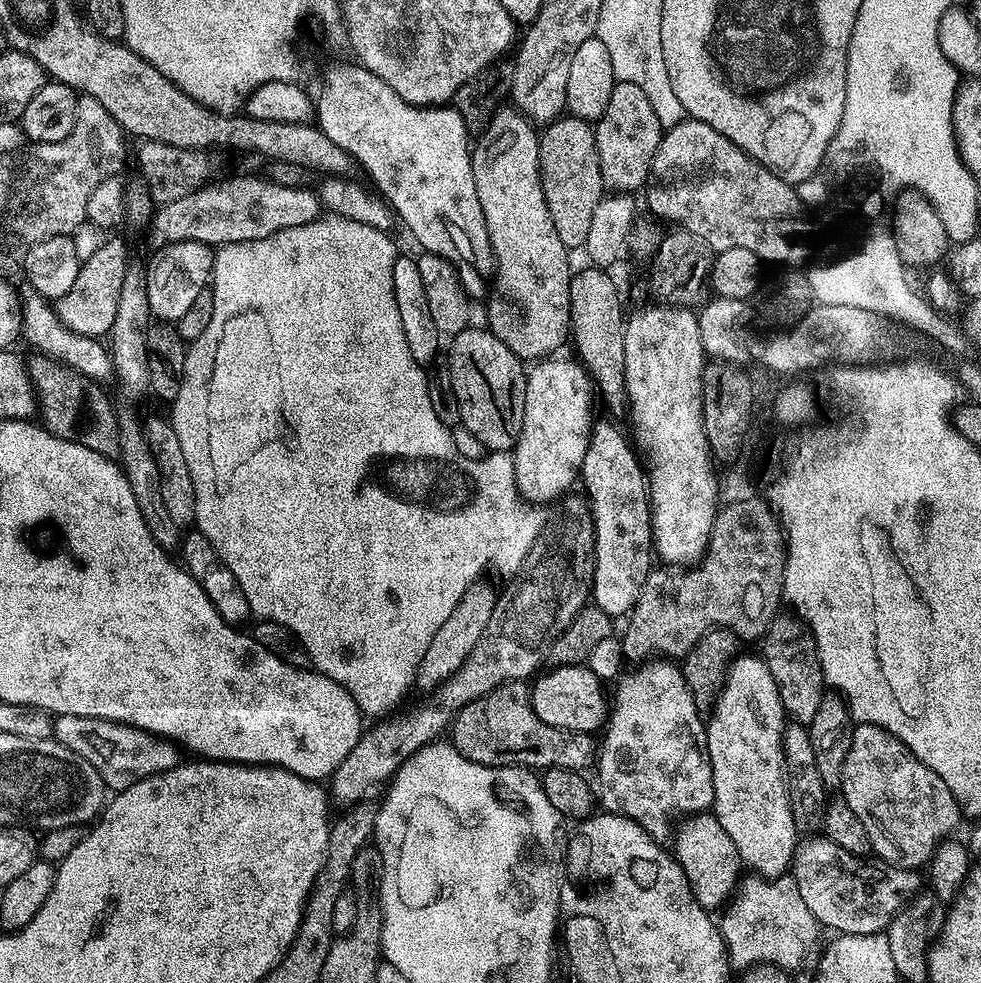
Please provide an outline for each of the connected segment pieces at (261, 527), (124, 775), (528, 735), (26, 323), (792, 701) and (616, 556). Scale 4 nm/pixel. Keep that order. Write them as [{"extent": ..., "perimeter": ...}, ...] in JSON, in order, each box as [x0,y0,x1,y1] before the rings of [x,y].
[{"extent":[170,214,544,718],"perimeter":[[[328,214],[328,215],[325,215],[325,216],[324,216],[324,217],[323,217],[323,218],[321,218],[321,219],[318,219],[318,220],[315,220],[315,221],[314,221],[314,222],[310,222],[310,223],[309,223],[309,224],[307,224],[307,225],[306,225],[306,226],[290,226],[290,230],[282,230],[282,231],[281,231],[281,232],[279,232],[279,233],[278,233],[278,234],[270,234],[270,238],[262,238],[262,239],[261,239],[261,240],[251,240],[251,241],[250,241],[250,242],[238,242],[238,243],[237,243],[237,244],[221,244],[221,245],[219,245],[219,247],[217,247],[217,248],[216,248],[216,249],[215,249],[215,252],[214,252],[214,255],[213,255],[213,257],[212,257],[212,279],[211,279],[211,281],[210,281],[210,291],[211,291],[211,293],[212,293],[212,301],[213,301],[213,302],[214,302],[214,314],[213,314],[213,315],[212,315],[212,317],[211,317],[211,318],[210,318],[210,326],[206,326],[206,330],[205,330],[205,331],[204,331],[204,333],[203,333],[203,334],[202,334],[202,338],[198,338],[198,339],[197,339],[197,340],[195,340],[195,341],[193,341],[193,342],[192,342],[192,343],[189,343],[189,344],[188,344],[188,345],[187,345],[187,349],[188,349],[188,353],[187,353],[187,354],[186,354],[186,362],[185,362],[185,363],[184,363],[184,369],[183,369],[183,370],[182,370],[182,378],[181,378],[181,379],[180,379],[180,389],[179,389],[179,390],[178,390],[178,398],[177,398],[177,399],[176,399],[176,400],[174,400],[174,401],[171,401],[171,404],[170,404],[170,408],[172,408],[172,416],[171,416],[171,415],[170,415],[170,422],[171,422],[171,423],[172,423],[172,425],[173,425],[173,426],[174,426],[174,434],[178,434],[178,442],[179,442],[179,443],[180,443],[180,444],[181,444],[181,445],[182,445],[182,455],[184,455],[184,456],[185,456],[185,458],[186,458],[186,467],[188,467],[188,469],[190,469],[190,482],[194,482],[194,498],[195,498],[195,499],[196,499],[196,519],[195,519],[195,521],[194,521],[194,524],[195,524],[195,527],[196,527],[196,528],[197,528],[197,529],[198,529],[198,530],[199,530],[199,531],[200,531],[200,532],[201,532],[201,533],[202,533],[202,534],[206,534],[206,538],[210,538],[210,542],[214,542],[214,550],[218,550],[218,554],[219,554],[219,555],[220,555],[220,561],[221,561],[221,562],[223,562],[223,563],[224,563],[224,564],[225,564],[225,566],[226,566],[226,567],[228,567],[228,568],[229,568],[229,569],[230,569],[230,570],[234,570],[234,578],[238,578],[238,586],[242,586],[242,594],[246,594],[246,602],[250,602],[250,610],[251,610],[251,611],[252,611],[252,616],[253,616],[253,617],[256,617],[256,618],[259,618],[259,619],[260,619],[260,620],[273,620],[273,621],[274,621],[274,622],[278,622],[278,623],[279,623],[279,624],[285,624],[285,626],[287,626],[287,627],[288,627],[288,629],[290,629],[290,631],[292,631],[292,633],[293,633],[293,634],[294,634],[294,635],[296,635],[296,637],[298,637],[298,639],[299,639],[299,640],[300,640],[300,641],[301,641],[301,642],[302,642],[302,646],[306,646],[306,650],[307,650],[307,651],[308,651],[308,653],[309,653],[309,654],[310,654],[310,658],[311,658],[311,659],[312,659],[312,668],[313,668],[313,669],[315,669],[315,671],[317,671],[317,672],[320,672],[320,673],[321,673],[321,674],[323,674],[323,675],[324,675],[324,676],[328,676],[328,677],[330,677],[330,678],[331,678],[331,679],[332,679],[332,680],[336,680],[336,681],[338,681],[338,682],[339,682],[339,684],[341,684],[341,686],[342,686],[342,687],[344,687],[344,689],[345,689],[345,690],[346,690],[346,691],[348,691],[348,692],[349,692],[349,693],[350,693],[350,695],[351,695],[351,696],[352,696],[352,697],[354,697],[354,699],[356,699],[356,705],[358,705],[358,706],[359,706],[359,708],[360,708],[360,709],[361,709],[361,710],[362,710],[362,712],[363,712],[363,715],[364,715],[364,716],[365,716],[365,717],[368,717],[368,716],[376,716],[376,717],[372,717],[372,718],[380,718],[380,717],[383,717],[383,716],[380,716],[380,715],[382,715],[382,714],[383,714],[383,712],[384,712],[384,707],[386,707],[386,706],[387,706],[387,704],[388,704],[388,700],[400,700],[400,699],[402,699],[402,698],[403,698],[403,696],[404,696],[404,695],[406,695],[406,694],[407,694],[407,692],[408,692],[408,687],[409,687],[409,688],[410,688],[410,689],[411,689],[411,688],[412,688],[412,687],[413,687],[413,685],[415,685],[415,683],[416,683],[416,667],[418,667],[418,665],[420,665],[420,663],[421,663],[421,662],[422,662],[422,656],[423,656],[423,655],[424,655],[424,654],[426,654],[426,648],[427,648],[427,647],[428,647],[428,646],[430,646],[430,641],[431,641],[431,640],[433,640],[433,639],[434,639],[434,634],[438,634],[438,626],[442,626],[442,622],[446,622],[446,617],[448,617],[448,615],[449,615],[449,614],[450,614],[450,610],[454,610],[454,606],[458,606],[458,602],[459,602],[459,601],[460,601],[460,600],[461,600],[461,599],[462,599],[462,598],[463,598],[463,596],[464,596],[464,595],[466,595],[466,593],[467,593],[467,592],[468,592],[468,590],[469,590],[469,589],[470,589],[470,588],[472,588],[472,587],[473,587],[473,585],[475,585],[475,584],[476,584],[476,583],[477,583],[477,581],[479,581],[479,580],[476,580],[476,579],[478,579],[478,578],[479,578],[479,576],[480,576],[480,575],[482,575],[482,574],[483,574],[483,572],[484,572],[484,571],[486,571],[486,570],[487,570],[487,568],[488,568],[488,567],[490,567],[490,566],[491,566],[491,564],[496,564],[496,563],[498,563],[498,562],[499,562],[499,560],[513,560],[513,562],[514,562],[514,563],[516,563],[516,566],[520,566],[520,565],[523,565],[523,563],[524,563],[524,561],[525,561],[525,560],[527,560],[527,559],[528,559],[528,557],[529,557],[529,556],[531,556],[531,555],[532,555],[532,550],[533,550],[533,548],[535,548],[535,547],[536,547],[536,545],[537,545],[537,543],[538,543],[538,537],[539,537],[539,536],[540,536],[540,535],[541,535],[541,532],[540,532],[540,527],[542,527],[542,526],[543,526],[543,524],[544,524],[544,516],[543,516],[543,514],[542,514],[542,513],[540,513],[540,512],[539,512],[539,510],[538,510],[538,509],[536,509],[536,508],[531,508],[531,506],[533,506],[533,505],[532,505],[532,504],[531,504],[531,503],[529,503],[529,501],[528,501],[528,500],[527,500],[527,499],[525,499],[525,498],[524,498],[524,496],[522,496],[522,495],[521,495],[521,490],[520,490],[520,488],[518,488],[518,487],[517,487],[517,481],[516,481],[516,461],[515,461],[515,459],[513,459],[513,457],[512,457],[512,456],[511,456],[511,455],[509,455],[509,453],[506,453],[506,452],[488,452],[488,453],[487,453],[487,454],[486,454],[486,455],[485,455],[485,456],[484,456],[484,457],[483,457],[483,458],[481,458],[481,460],[475,460],[475,459],[474,459],[474,458],[462,458],[462,454],[458,454],[458,450],[454,450],[454,442],[453,442],[453,441],[452,441],[452,433],[451,433],[451,431],[450,431],[450,429],[448,429],[448,427],[447,427],[447,426],[446,426],[446,425],[445,425],[445,424],[444,424],[444,423],[442,423],[442,421],[441,421],[441,420],[440,420],[440,419],[439,419],[439,418],[438,418],[438,414],[434,414],[434,406],[430,406],[430,394],[429,394],[429,393],[428,393],[428,377],[429,377],[429,373],[428,373],[428,372],[427,372],[427,371],[426,371],[426,368],[425,368],[425,365],[423,365],[423,364],[419,364],[419,362],[418,362],[418,361],[417,361],[417,360],[416,360],[416,359],[415,359],[415,358],[414,358],[414,354],[410,354],[410,345],[408,345],[408,343],[406,343],[406,330],[402,330],[402,317],[400,317],[400,315],[399,315],[399,314],[398,314],[398,302],[394,302],[394,262],[395,262],[395,261],[396,261],[396,258],[397,258],[397,255],[398,255],[398,249],[396,249],[396,244],[395,244],[395,242],[394,242],[394,241],[392,241],[392,240],[391,240],[391,239],[392,239],[392,238],[393,238],[393,237],[392,237],[392,236],[391,236],[391,235],[389,235],[389,233],[387,233],[387,232],[379,232],[379,231],[378,231],[378,230],[374,230],[374,226],[362,226],[362,222],[354,222],[354,221],[353,221],[353,220],[351,220],[351,219],[350,219],[350,218],[342,218],[342,217],[341,217],[341,216],[333,216],[333,215],[331,215],[331,214]]]},{"extent":[51,714,182,793],"perimeter":[[[62,714],[55,717],[52,722],[51,739],[66,746],[66,750],[74,750],[74,754],[78,754],[78,758],[86,758],[86,762],[90,762],[90,766],[94,766],[94,770],[98,770],[98,774],[102,774],[105,789],[111,790],[113,793],[134,786],[134,782],[142,782],[142,778],[150,778],[154,774],[175,768],[182,760],[181,749],[169,740],[162,740],[158,736],[138,730],[129,724],[118,724],[100,718],[82,718],[78,714]]]},{"extent":[450,680,598,773],"perimeter":[[[507,680],[487,696],[479,696],[452,717],[450,725],[452,747],[479,764],[491,768],[523,766],[529,770],[565,768],[583,773],[584,768],[593,767],[598,756],[598,744],[586,732],[571,732],[558,726],[546,726],[532,709],[530,688],[525,681]]]},{"extent":[19,286,113,382],"perimeter":[[[24,286],[19,289],[20,296],[20,326],[23,343],[28,343],[33,353],[47,356],[48,359],[72,368],[78,374],[87,376],[89,380],[104,382],[107,376],[113,375],[112,358],[107,347],[104,348],[99,339],[94,336],[83,336],[70,330],[60,321],[60,315],[55,307],[33,288]]]},{"extent":[762,616,826,726],"perimeter":[[[783,616],[773,620],[764,636],[762,658],[778,686],[785,713],[791,721],[807,726],[812,724],[824,700],[826,685],[812,636],[797,621],[794,622]]]},{"extent":[580,419,654,617],"perimeter":[[[597,419],[588,435],[586,458],[580,467],[584,488],[588,491],[587,503],[592,514],[592,531],[596,534],[596,554],[592,566],[590,600],[607,616],[627,617],[635,606],[639,591],[654,567],[654,541],[652,539],[652,505],[650,503],[650,480],[646,468],[640,465],[634,449],[628,440],[608,420]]]}]

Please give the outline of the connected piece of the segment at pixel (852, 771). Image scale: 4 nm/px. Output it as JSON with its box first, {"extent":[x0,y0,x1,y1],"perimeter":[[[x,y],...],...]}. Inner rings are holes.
{"extent":[842,724,962,869],"perimeter":[[[856,724],[853,727],[850,754],[846,754],[846,766],[842,766],[842,799],[848,803],[850,810],[854,810],[854,814],[858,814],[858,819],[862,821],[862,826],[866,826],[866,834],[870,834],[872,852],[884,863],[893,864],[899,868],[923,869],[935,854],[937,847],[951,837],[948,835],[959,826],[960,820],[962,821],[960,803],[954,798],[954,794],[950,794],[950,786],[946,786],[946,782],[942,782],[942,778],[938,778],[938,774],[934,774],[934,770],[927,768],[902,741],[894,738],[894,734],[890,734],[873,724]]]}

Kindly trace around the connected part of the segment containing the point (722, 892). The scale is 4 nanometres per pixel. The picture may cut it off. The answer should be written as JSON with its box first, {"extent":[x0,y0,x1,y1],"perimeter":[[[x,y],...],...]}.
{"extent":[674,815,742,910],"perimeter":[[[699,815],[696,822],[698,828],[688,829],[680,840],[678,838],[675,841],[677,844],[676,848],[674,847],[674,855],[682,866],[687,880],[690,881],[695,900],[704,908],[716,910],[723,907],[735,891],[742,874],[742,861],[737,846],[730,839],[730,834],[722,829],[715,815]]]}

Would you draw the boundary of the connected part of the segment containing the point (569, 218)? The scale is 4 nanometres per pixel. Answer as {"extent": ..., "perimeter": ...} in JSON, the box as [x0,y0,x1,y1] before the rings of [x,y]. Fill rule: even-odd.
{"extent":[540,114,606,250],"perimeter":[[[571,114],[561,115],[547,125],[540,137],[540,181],[546,198],[546,206],[550,206],[550,218],[554,218],[554,230],[558,230],[558,238],[569,250],[583,249],[590,221],[598,202],[606,194],[598,146],[596,130],[589,121],[579,120]]]}

